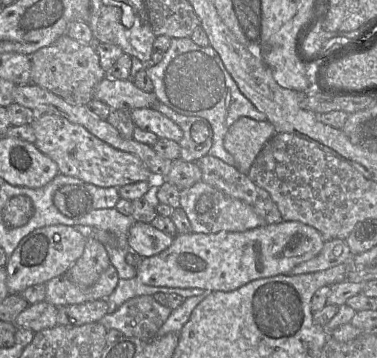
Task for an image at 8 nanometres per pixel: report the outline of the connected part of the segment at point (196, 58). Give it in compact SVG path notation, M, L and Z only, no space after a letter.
M189 37L171 38L163 59L145 70L152 81L153 93L161 103L179 114L201 117L209 122L213 139L208 155L236 168L233 156L224 148L228 129L240 117L260 122L267 121L267 117L240 92L218 53L210 45L201 47L195 44Z

